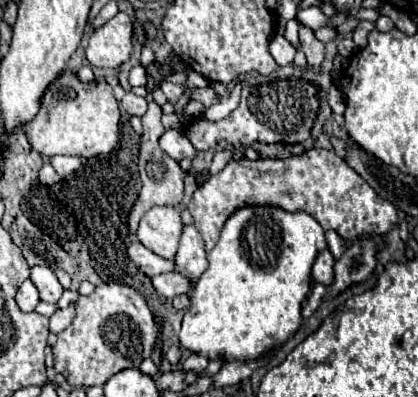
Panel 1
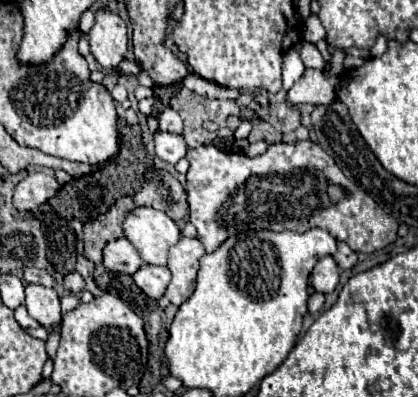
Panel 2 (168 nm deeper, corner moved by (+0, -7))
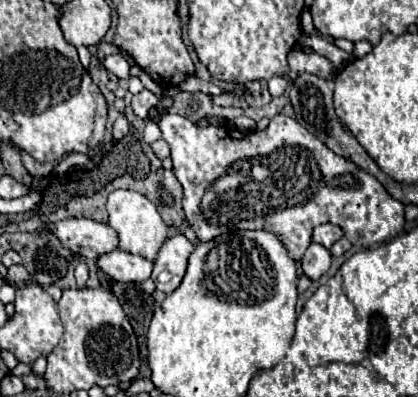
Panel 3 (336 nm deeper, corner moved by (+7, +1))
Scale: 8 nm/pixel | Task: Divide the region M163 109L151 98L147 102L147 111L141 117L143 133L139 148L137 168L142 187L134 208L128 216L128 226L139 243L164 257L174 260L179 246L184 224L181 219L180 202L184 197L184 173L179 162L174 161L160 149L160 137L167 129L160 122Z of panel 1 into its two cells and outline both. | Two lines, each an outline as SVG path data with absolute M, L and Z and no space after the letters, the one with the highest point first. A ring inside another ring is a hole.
M151 98L147 102L147 111L141 117L143 125L143 133L141 136L141 145L139 148L139 160L137 168L139 177L142 182L142 187L134 208L128 216L128 226L132 234L135 234L139 226L139 221L142 216L152 207L157 206L177 206L184 197L184 173L185 171L180 168L179 162L174 161L170 156L166 155L160 149L160 137L164 135L167 129L160 122L163 115L163 109Z
M157 206L140 218L134 237L156 255L174 260L183 228L180 207Z

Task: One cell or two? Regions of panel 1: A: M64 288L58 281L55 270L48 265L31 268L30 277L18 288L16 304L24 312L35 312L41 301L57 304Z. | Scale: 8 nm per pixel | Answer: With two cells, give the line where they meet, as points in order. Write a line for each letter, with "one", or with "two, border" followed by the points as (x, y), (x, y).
A: two, border (29, 277), (29, 280), (38, 291), (41, 300)

